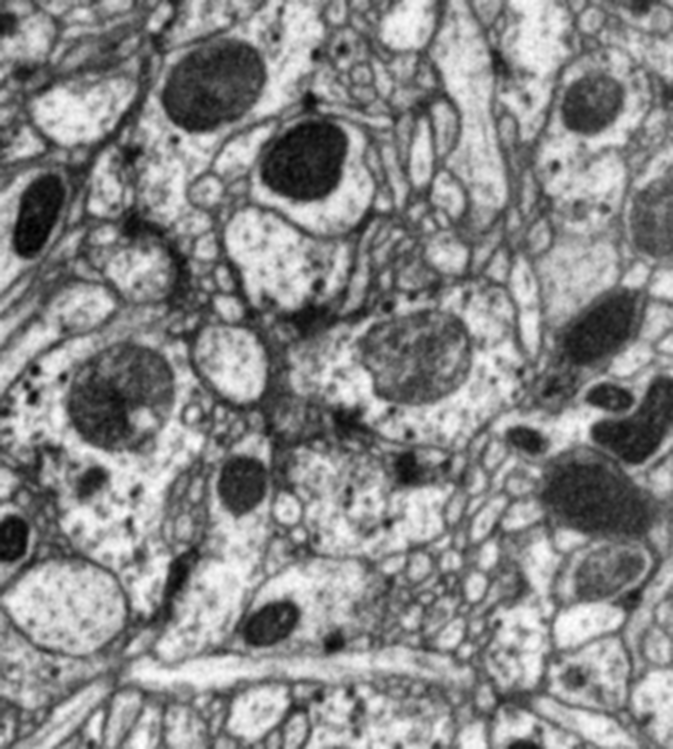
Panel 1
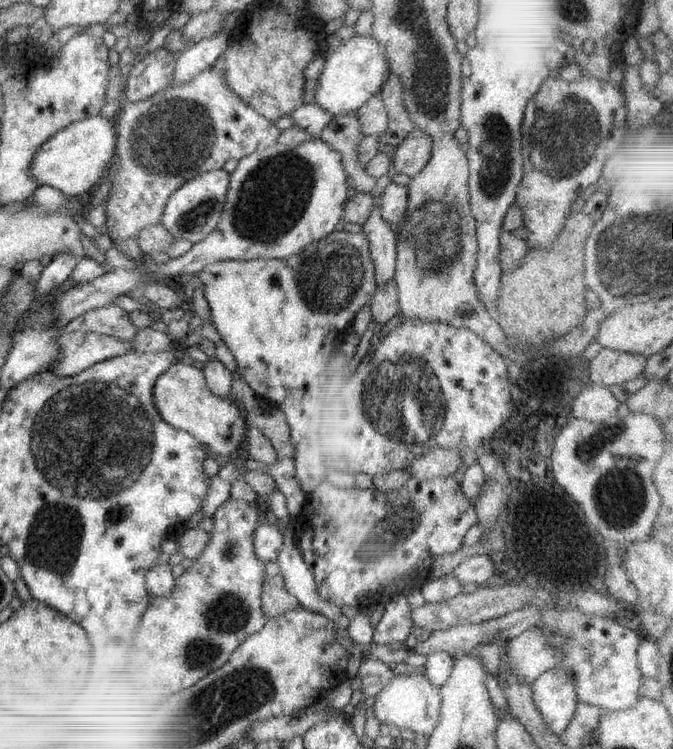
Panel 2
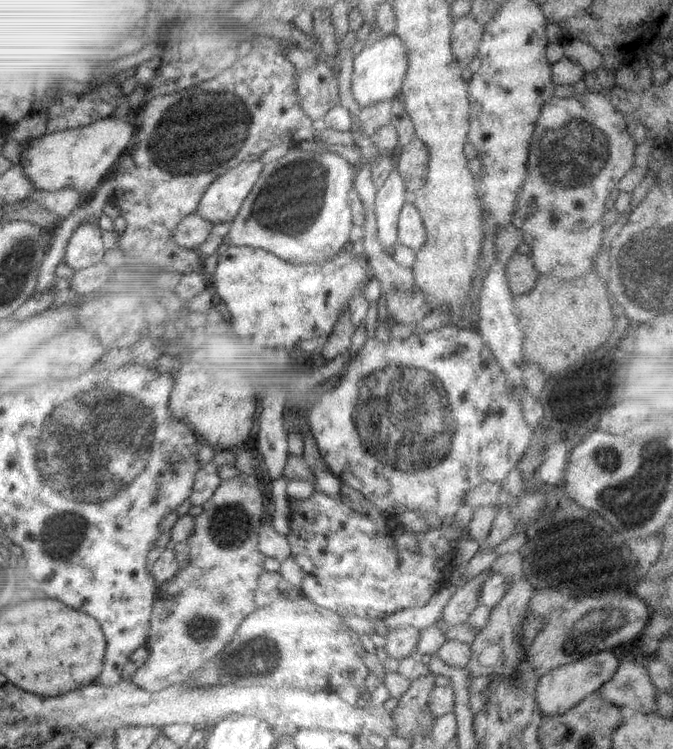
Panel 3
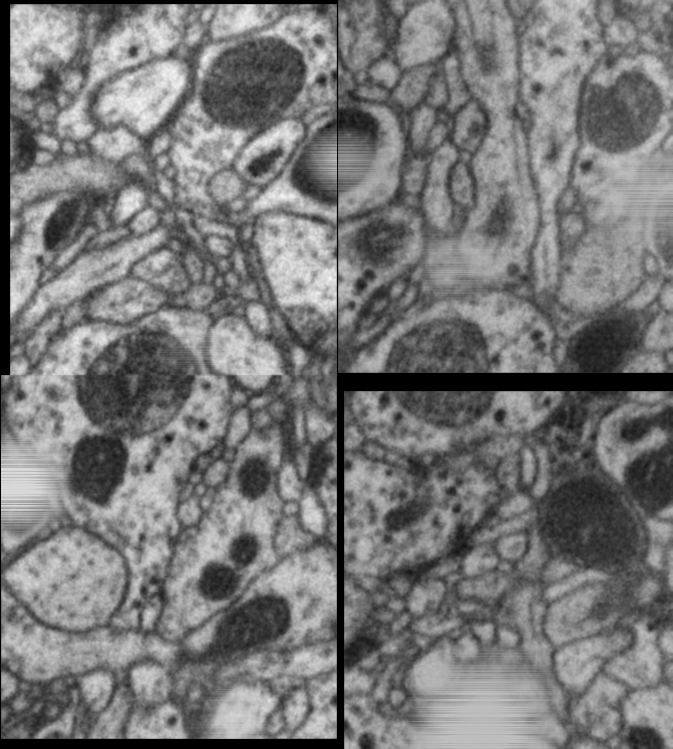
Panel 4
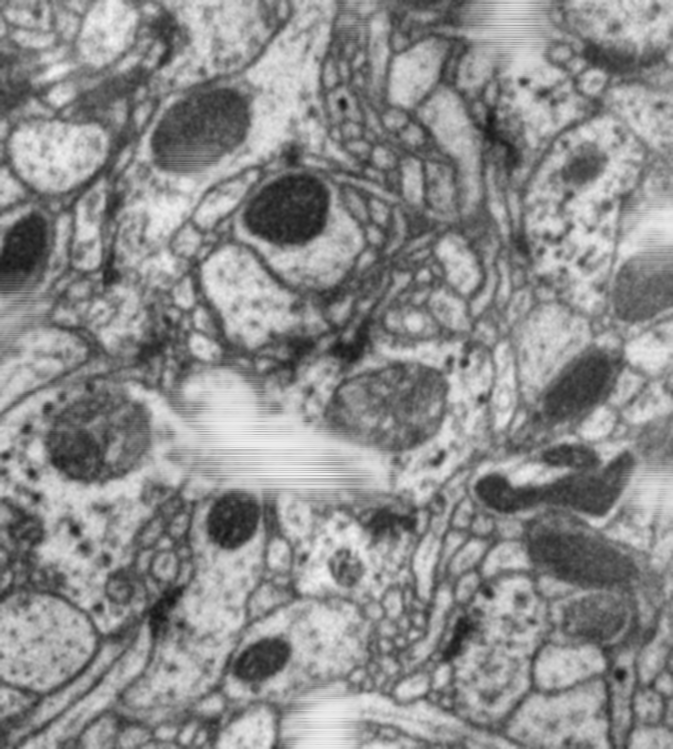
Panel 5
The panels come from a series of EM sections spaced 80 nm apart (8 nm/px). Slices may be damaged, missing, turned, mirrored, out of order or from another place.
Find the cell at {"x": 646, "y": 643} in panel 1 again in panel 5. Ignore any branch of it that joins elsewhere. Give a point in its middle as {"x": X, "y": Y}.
{"x": 648, "y": 704}

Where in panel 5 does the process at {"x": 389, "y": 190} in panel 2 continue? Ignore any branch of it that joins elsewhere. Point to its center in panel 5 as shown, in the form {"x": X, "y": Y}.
{"x": 463, "y": 266}

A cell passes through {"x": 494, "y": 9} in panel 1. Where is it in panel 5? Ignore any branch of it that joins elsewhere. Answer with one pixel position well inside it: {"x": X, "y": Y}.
{"x": 479, "y": 64}

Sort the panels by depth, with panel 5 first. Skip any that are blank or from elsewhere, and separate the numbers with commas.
5, 1, 3, 4, 2

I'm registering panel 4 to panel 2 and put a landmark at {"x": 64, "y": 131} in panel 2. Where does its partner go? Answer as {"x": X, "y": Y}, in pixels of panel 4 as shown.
{"x": 144, "y": 66}

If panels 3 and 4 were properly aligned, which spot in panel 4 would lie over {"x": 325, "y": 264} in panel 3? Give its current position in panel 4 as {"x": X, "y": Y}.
{"x": 364, "y": 229}

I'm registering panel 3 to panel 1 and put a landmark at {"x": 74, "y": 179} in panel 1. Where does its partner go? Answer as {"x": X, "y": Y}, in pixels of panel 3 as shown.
{"x": 53, "y": 227}

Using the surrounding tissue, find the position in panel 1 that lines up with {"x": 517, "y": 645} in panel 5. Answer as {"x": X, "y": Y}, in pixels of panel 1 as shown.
{"x": 542, "y": 596}

